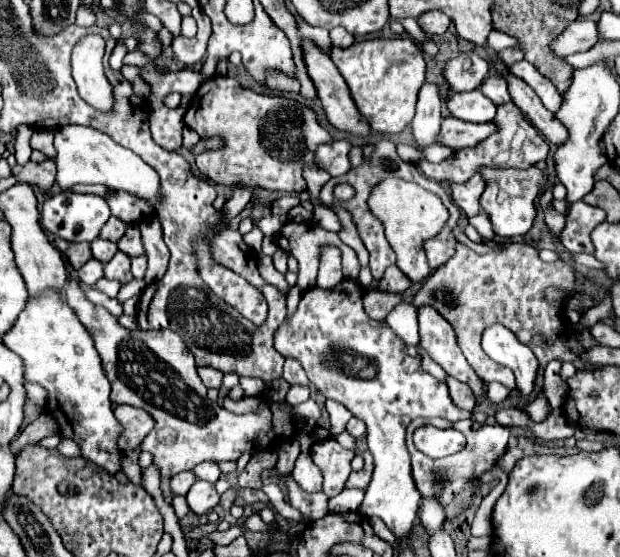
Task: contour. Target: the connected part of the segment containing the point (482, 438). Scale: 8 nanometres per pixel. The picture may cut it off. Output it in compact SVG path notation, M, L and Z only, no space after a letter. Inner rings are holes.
M416 418L408 424L408 434L406 434L406 446L410 456L412 456L412 476L416 480L416 486L420 488L422 496L430 496L430 494L436 494L440 496L440 502L444 504L446 508L446 516L452 518L456 516L458 512L462 512L468 502L470 502L470 496L472 496L472 484L476 484L476 476L482 474L482 472L488 472L494 468L494 460L504 452L504 448L508 446L508 438L510 438L510 428L502 428L498 424L482 424L478 430L476 430L476 422L470 418L470 420L460 420L460 422L448 422L444 418L430 418L430 420L422 420L422 418ZM422 424L434 424L438 428L456 428L460 430L464 436L466 436L466 446L464 450L452 454L452 456L446 456L446 458L440 458L440 460L432 460L432 458L426 458L422 452L418 452L414 448L413 433L414 428L422 426Z

